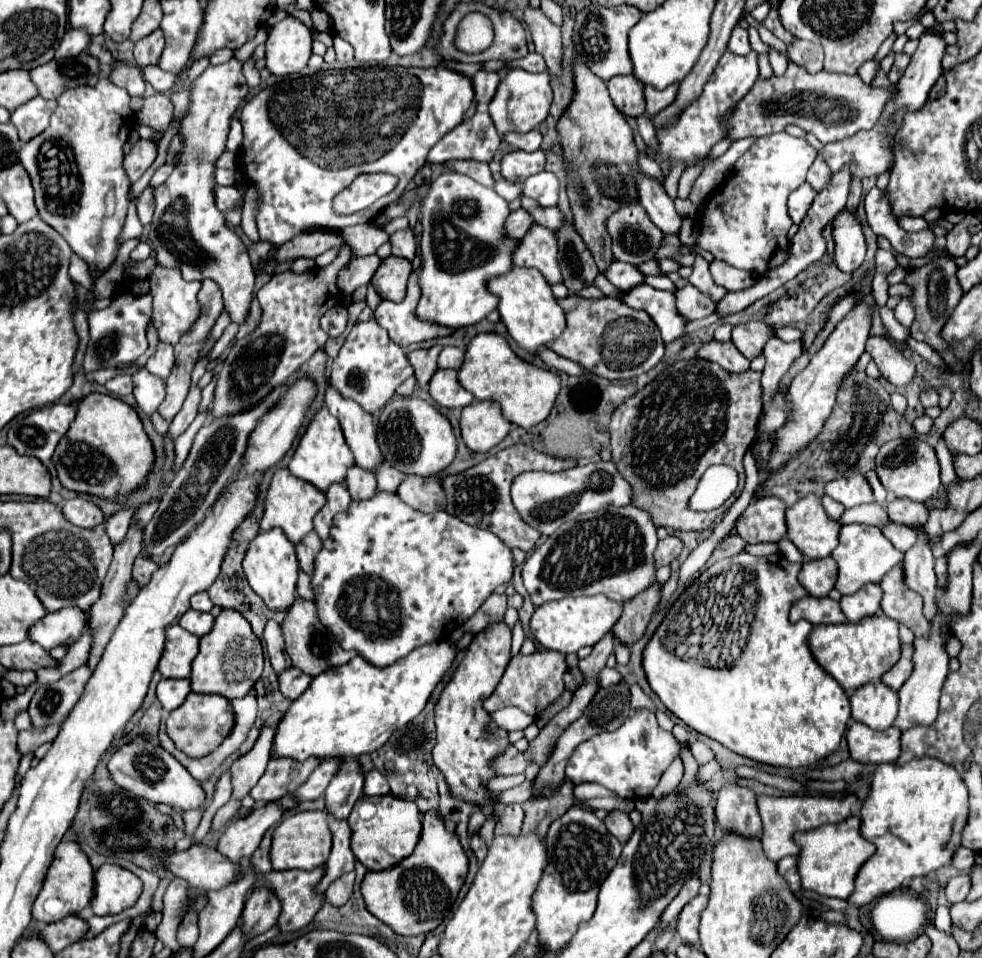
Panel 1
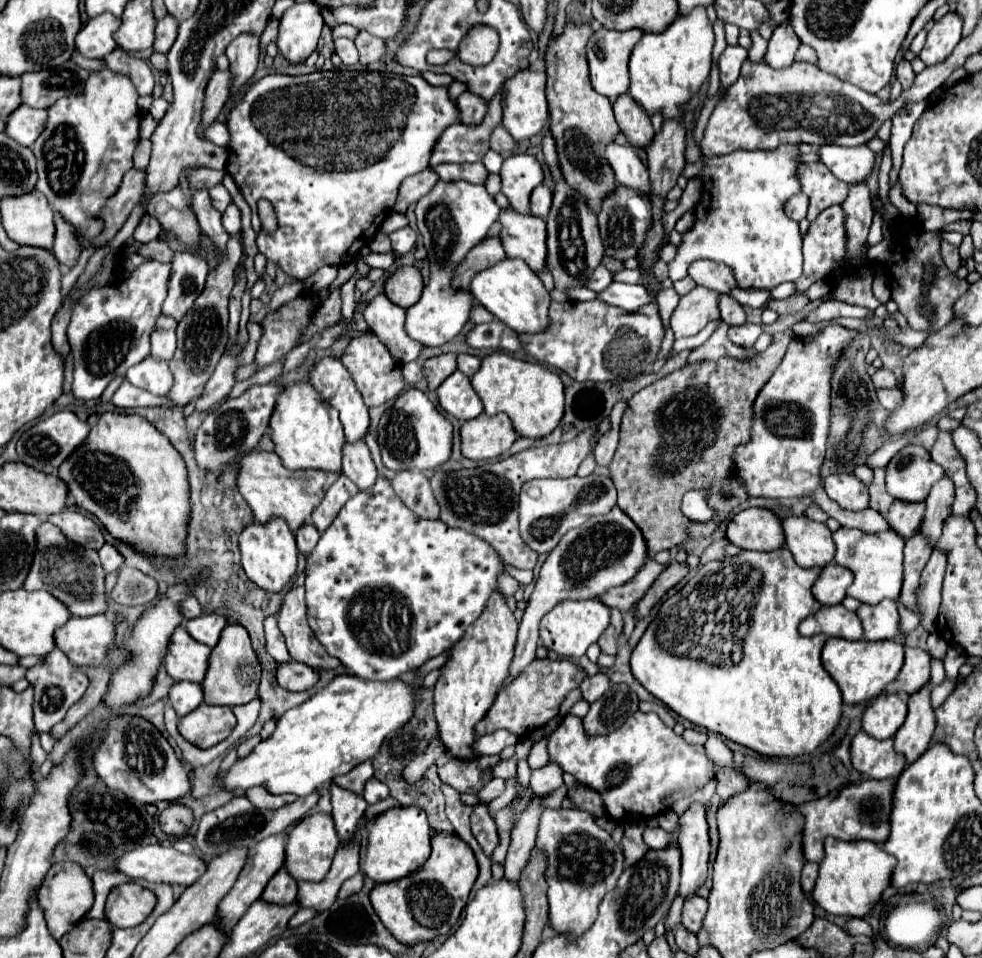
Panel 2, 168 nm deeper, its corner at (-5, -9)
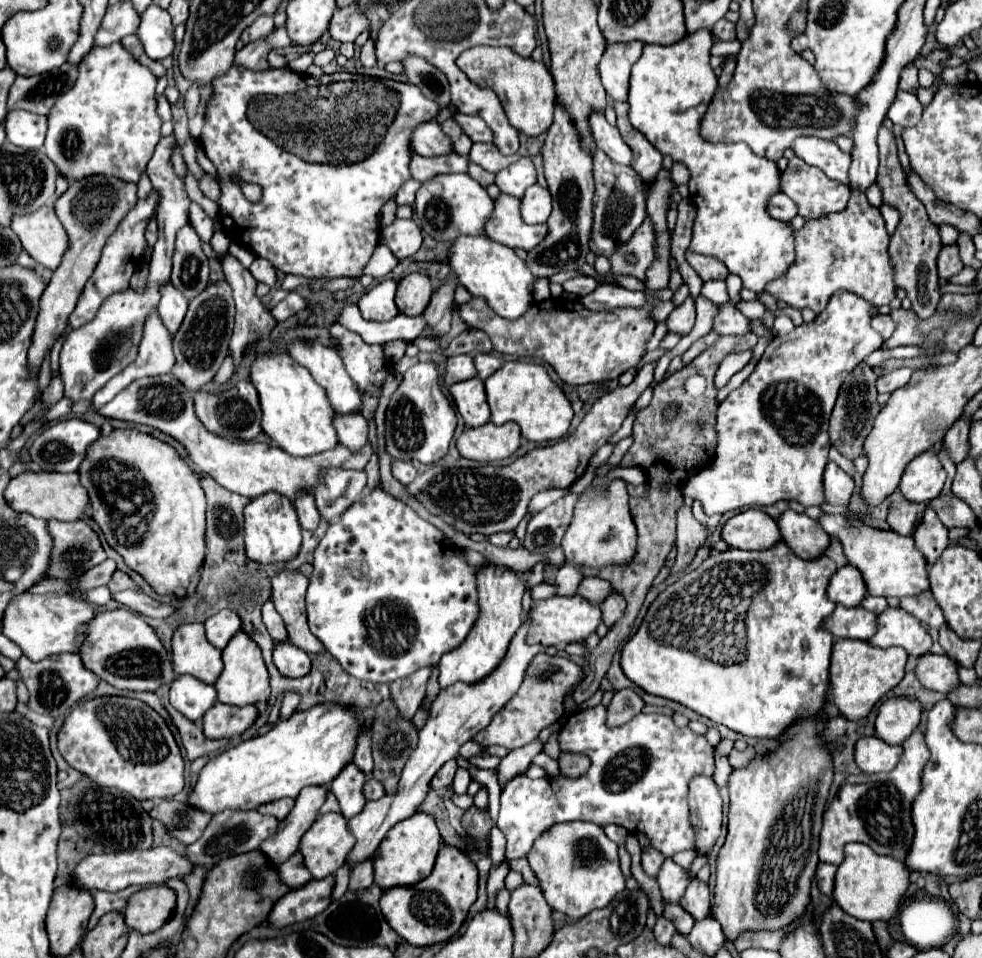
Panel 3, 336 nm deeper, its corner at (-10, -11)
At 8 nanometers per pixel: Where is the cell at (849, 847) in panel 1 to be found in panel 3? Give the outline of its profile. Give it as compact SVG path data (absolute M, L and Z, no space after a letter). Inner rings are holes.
M845 844L843 848L845 860L837 868L833 900L835 904L855 916L859 920L875 922L875 920L891 920L897 912L899 900L909 886L909 870L901 860L893 860L887 856L877 856L865 844Z

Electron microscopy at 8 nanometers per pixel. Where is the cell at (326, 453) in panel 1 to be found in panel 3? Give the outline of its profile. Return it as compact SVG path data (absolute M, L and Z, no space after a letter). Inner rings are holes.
M277 354L255 360L251 366L251 382L259 392L263 410L261 426L281 450L291 456L313 456L333 450L339 444L337 430L333 426L337 412L329 404L325 388L321 388L309 370L299 366L291 356Z

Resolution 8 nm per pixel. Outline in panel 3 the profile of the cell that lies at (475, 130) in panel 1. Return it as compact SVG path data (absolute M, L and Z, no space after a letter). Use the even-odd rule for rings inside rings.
M425 122L419 128L415 128L411 146L413 146L413 152L427 158L453 154L453 144L449 144L449 136L441 132L439 122Z

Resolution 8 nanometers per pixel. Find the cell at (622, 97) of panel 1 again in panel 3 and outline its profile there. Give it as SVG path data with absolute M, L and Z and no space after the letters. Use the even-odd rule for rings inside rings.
M615 102L613 104L615 112L617 112L617 128L625 140L625 144L633 150L633 168L635 172L649 184L657 172L661 170L661 162L663 162L663 154L657 152L653 148L653 144L649 144L645 140L645 136L641 136L641 132L637 132L627 118L629 112L629 104L627 102Z

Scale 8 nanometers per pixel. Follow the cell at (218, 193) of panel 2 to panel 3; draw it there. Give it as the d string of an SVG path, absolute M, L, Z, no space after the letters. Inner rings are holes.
M209 174L199 182L199 188L201 188L201 192L203 192L207 198L211 198L213 202L217 202L217 200L219 200L219 196L221 196L219 182L217 182L213 176L209 176Z

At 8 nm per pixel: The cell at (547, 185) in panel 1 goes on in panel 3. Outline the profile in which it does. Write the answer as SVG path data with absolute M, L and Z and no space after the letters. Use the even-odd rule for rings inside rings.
M535 184L527 188L525 196L521 198L521 216L527 224L541 224L547 222L551 214L551 194L547 188Z

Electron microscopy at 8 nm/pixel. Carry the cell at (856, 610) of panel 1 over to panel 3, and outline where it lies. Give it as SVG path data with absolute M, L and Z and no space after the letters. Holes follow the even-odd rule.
M885 608L877 616L877 632L869 640L869 644L879 648L889 646L901 646L907 650L907 654L919 658L929 652L931 648L931 636L921 626L917 618L913 618L909 612L901 608Z

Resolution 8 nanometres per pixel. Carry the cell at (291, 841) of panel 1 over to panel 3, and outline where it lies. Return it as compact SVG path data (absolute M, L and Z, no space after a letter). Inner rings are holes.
M321 814L313 826L305 832L299 844L299 852L303 854L305 868L313 878L321 880L329 874L335 874L343 862L347 852L353 848L355 840L349 836L347 820L341 814Z

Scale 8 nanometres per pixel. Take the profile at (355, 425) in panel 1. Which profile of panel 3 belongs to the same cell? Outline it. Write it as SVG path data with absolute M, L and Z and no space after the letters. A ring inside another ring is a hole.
M293 340L289 344L289 352L291 352L291 358L305 366L311 376L315 378L317 384L321 384L325 390L327 390L327 396L331 400L331 404L335 406L335 410L343 416L347 414L353 414L353 412L361 412L363 404L361 404L361 394L359 394L359 388L357 384L353 384L351 376L345 372L343 368L343 362L339 358L339 354L335 352L335 348L329 348L329 346L321 346L319 342L305 342L305 340Z

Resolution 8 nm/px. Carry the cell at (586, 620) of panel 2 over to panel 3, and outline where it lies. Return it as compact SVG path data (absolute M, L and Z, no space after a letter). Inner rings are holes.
M553 596L553 598L547 598L547 600L539 600L531 606L529 614L531 614L531 630L527 634L527 642L529 644L541 644L541 646L583 642L601 624L601 608L587 602L581 596L571 596L571 598Z

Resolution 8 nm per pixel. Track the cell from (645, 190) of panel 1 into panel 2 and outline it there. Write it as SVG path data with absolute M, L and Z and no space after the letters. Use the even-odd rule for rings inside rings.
M608 142L604 156L612 166L618 182L624 182L624 186L632 186L636 190L644 190L648 194L648 170L632 146Z

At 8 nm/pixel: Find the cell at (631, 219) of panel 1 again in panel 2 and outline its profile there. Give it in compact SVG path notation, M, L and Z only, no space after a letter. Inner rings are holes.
M616 184L614 190L602 200L602 208L598 214L600 214L598 216L598 228L600 228L606 256L612 256L616 260L636 258L638 248L644 242L644 230L648 230L648 226L652 222L650 198L640 190Z

